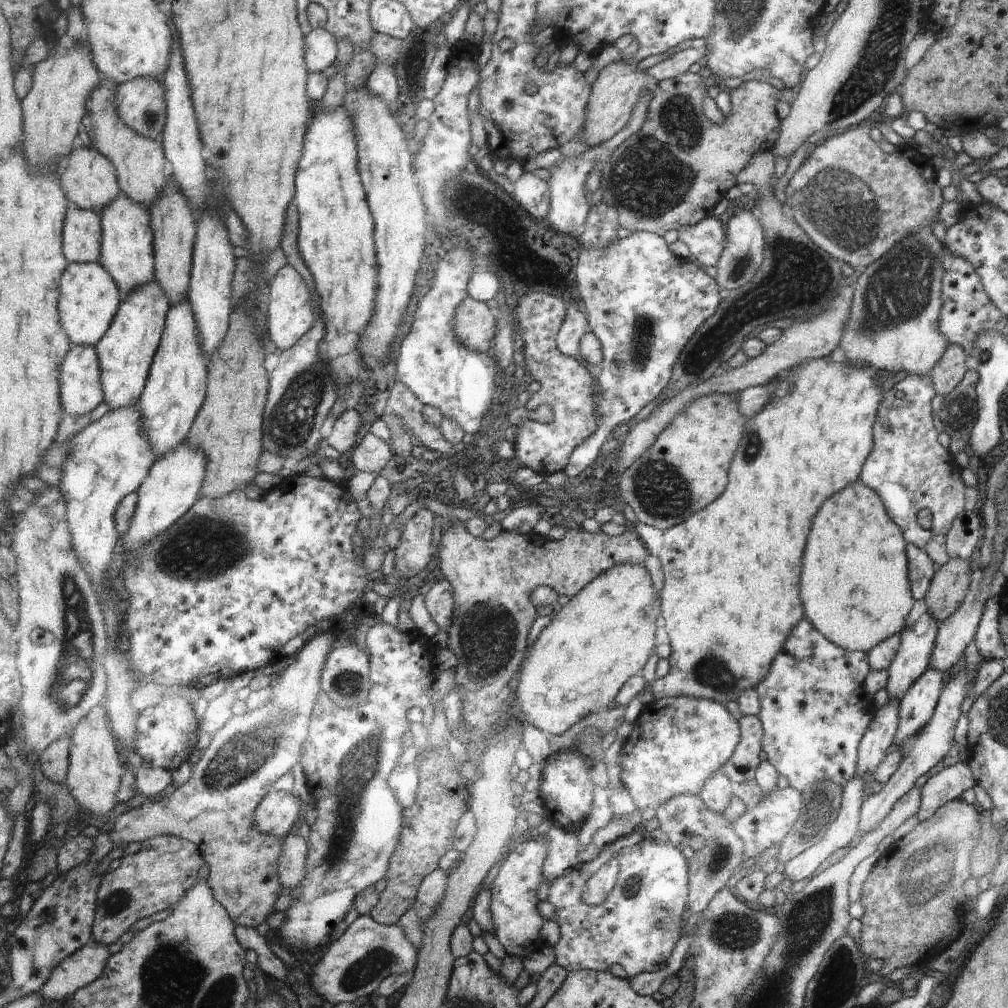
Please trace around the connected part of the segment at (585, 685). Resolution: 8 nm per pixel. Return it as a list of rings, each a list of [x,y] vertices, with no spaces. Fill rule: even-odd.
[[[625,563],[615,566],[615,568],[604,572],[600,577],[592,580],[576,597],[570,598],[569,602],[561,607],[561,612],[554,612],[551,617],[553,622],[541,632],[539,640],[537,640],[535,646],[533,646],[531,658],[527,660],[525,668],[521,671],[521,704],[523,704],[523,712],[525,712],[529,718],[533,718],[533,724],[535,724],[537,728],[541,728],[541,730],[544,730],[549,735],[561,736],[570,728],[573,728],[575,724],[585,720],[588,716],[612,707],[621,689],[623,689],[633,677],[641,673],[649,658],[655,653],[659,632],[658,620],[655,620],[655,618],[659,618],[659,616],[653,616],[651,610],[649,610],[651,604],[653,604],[653,600],[655,600],[655,588],[653,588],[651,576],[646,568],[641,566],[641,564]]]

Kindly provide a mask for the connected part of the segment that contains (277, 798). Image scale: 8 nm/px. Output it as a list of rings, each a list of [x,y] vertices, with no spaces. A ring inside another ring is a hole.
[[[272,791],[257,807],[255,830],[279,840],[298,825],[302,812],[298,798],[283,791]]]

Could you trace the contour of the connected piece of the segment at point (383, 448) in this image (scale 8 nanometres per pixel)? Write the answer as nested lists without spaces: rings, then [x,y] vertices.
[[[368,432],[352,453],[352,464],[363,472],[379,474],[393,456],[391,445]]]

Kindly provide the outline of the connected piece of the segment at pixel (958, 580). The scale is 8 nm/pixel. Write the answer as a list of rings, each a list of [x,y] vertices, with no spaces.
[[[952,558],[932,574],[924,601],[927,613],[937,623],[951,616],[963,602],[970,573],[968,561]]]

